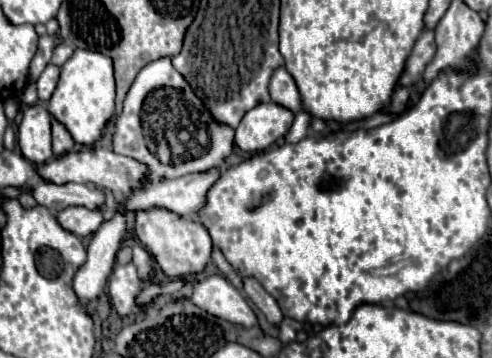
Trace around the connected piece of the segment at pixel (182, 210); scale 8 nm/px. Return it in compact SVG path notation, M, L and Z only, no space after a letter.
M212 167L202 173L190 173L170 181L156 181L142 189L134 189L122 203L126 211L162 207L180 215L196 217L198 209L206 205L206 193L214 181L218 181L220 169Z

